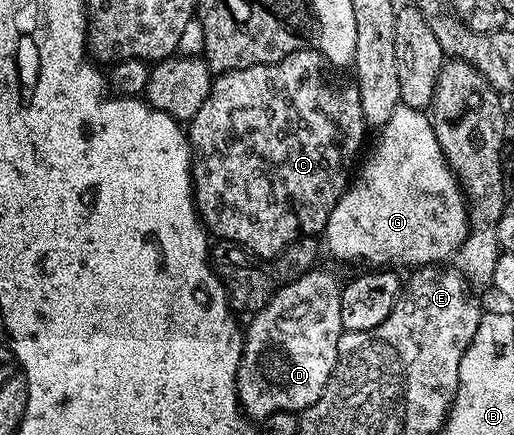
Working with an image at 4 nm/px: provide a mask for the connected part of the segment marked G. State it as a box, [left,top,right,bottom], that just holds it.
[325,106,469,269]

